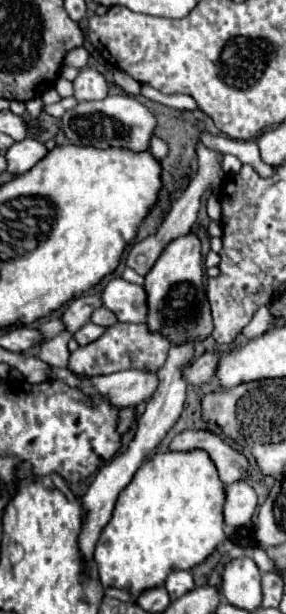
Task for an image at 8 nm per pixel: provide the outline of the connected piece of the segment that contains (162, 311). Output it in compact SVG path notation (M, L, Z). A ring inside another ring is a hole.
M194 231L176 237L166 245L156 265L146 275L144 289L148 291L148 329L164 333L174 345L198 341L212 333L210 305L202 287L202 245Z

